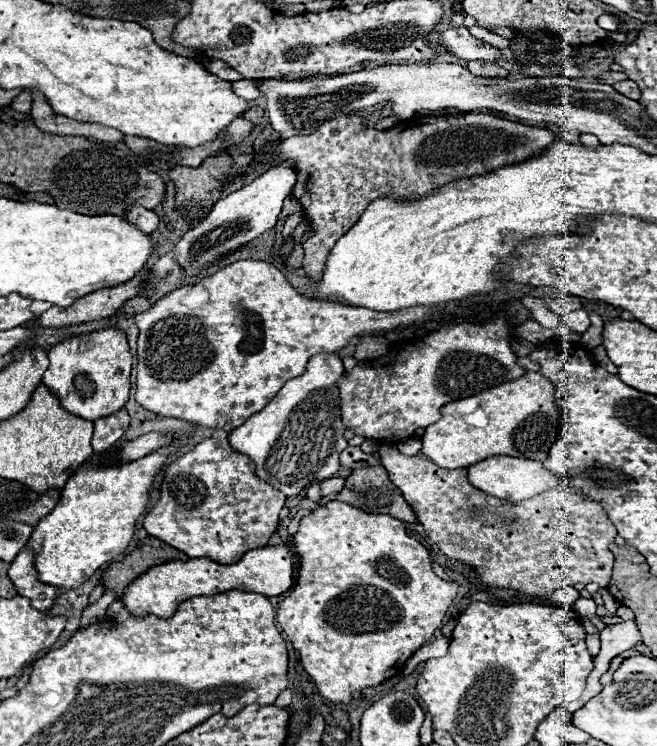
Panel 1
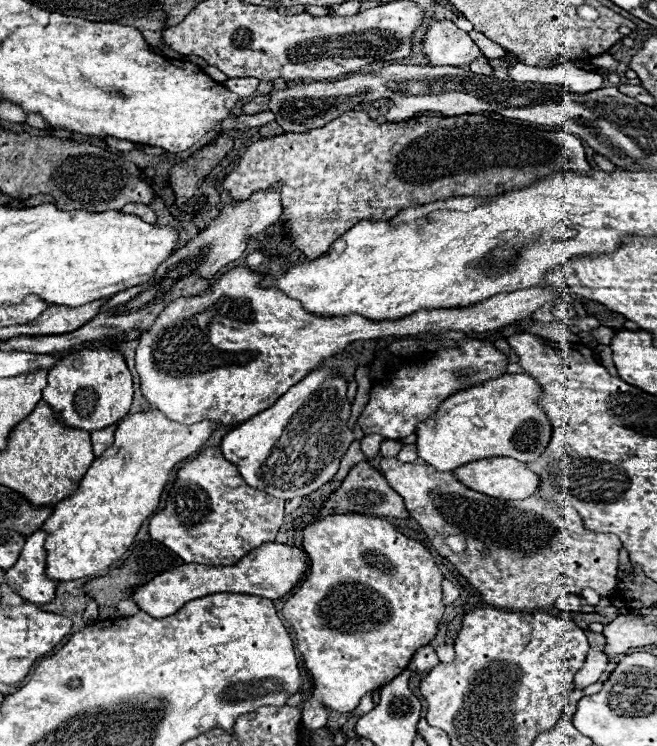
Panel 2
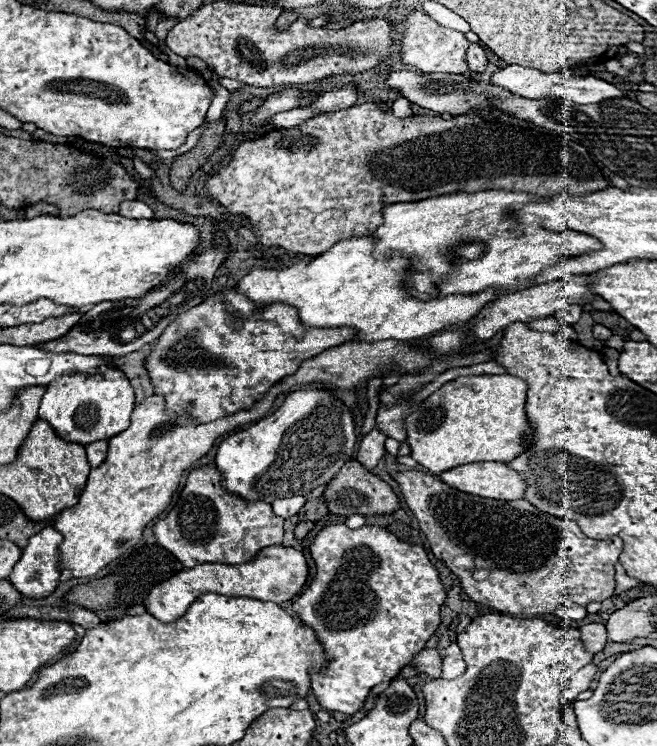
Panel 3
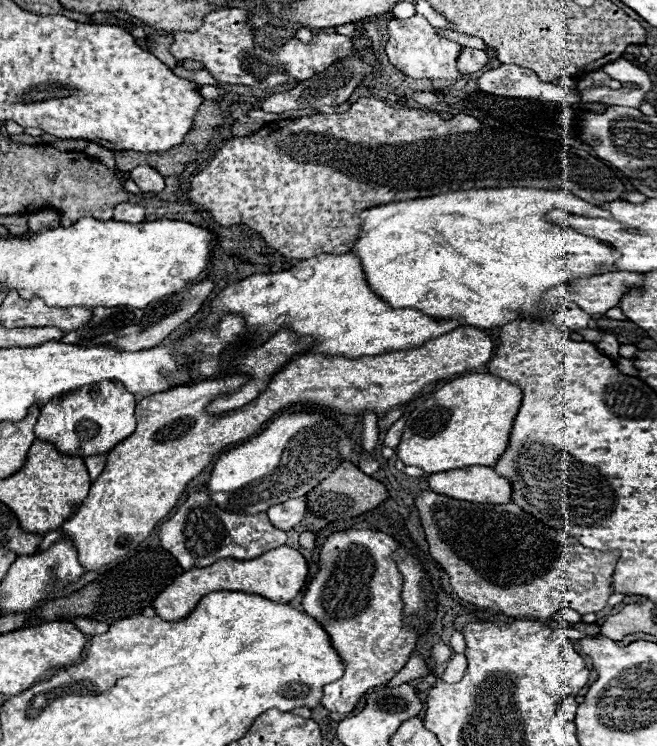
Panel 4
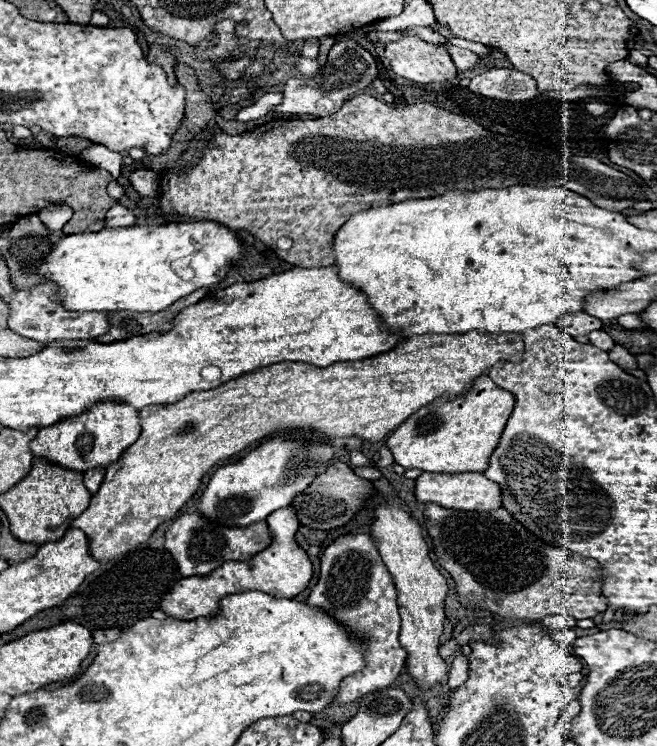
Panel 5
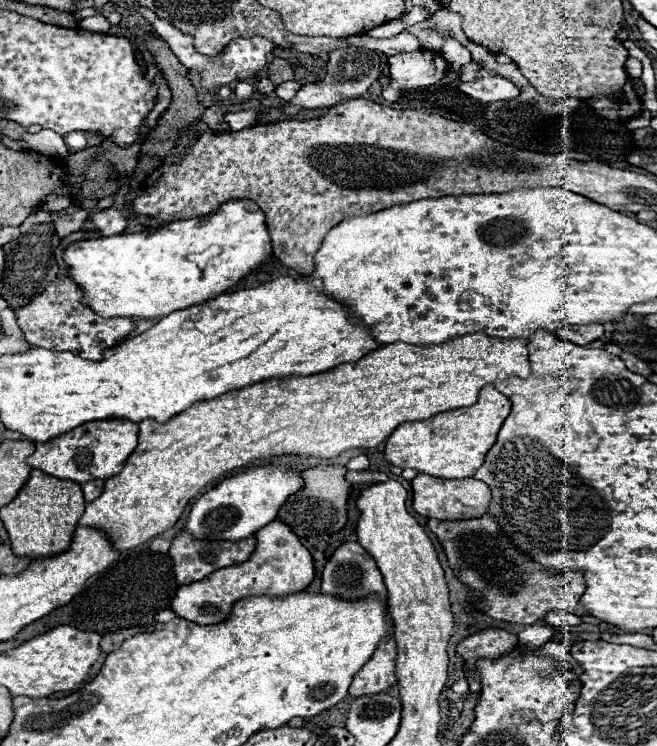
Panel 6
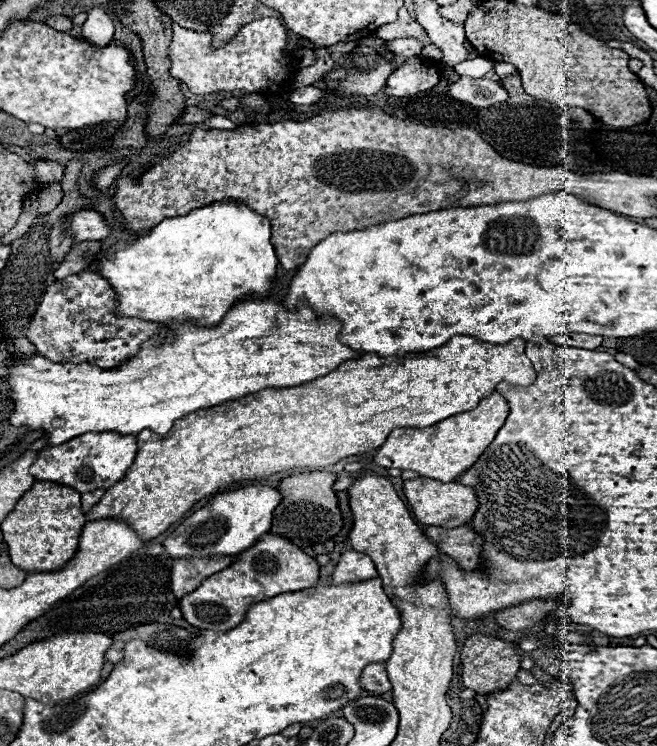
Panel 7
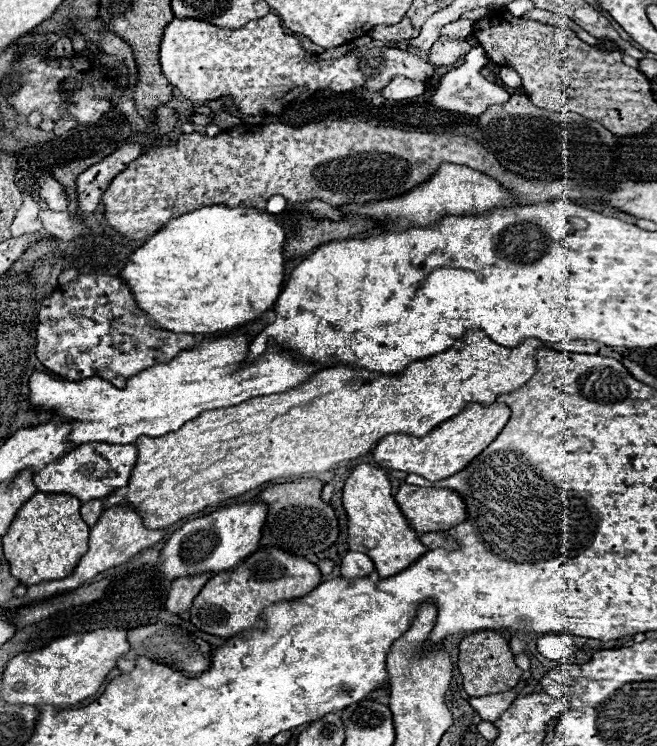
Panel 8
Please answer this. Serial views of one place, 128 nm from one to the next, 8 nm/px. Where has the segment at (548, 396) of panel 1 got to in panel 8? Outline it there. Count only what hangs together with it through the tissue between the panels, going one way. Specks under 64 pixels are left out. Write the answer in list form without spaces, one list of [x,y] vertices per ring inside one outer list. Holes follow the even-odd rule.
[[[494,402],[492,406],[468,404],[460,414],[438,424],[428,436],[414,438],[406,434],[384,436],[374,448],[374,460],[378,466],[388,470],[402,470],[406,474],[418,474],[426,480],[448,478],[462,470],[470,460],[474,460],[508,424],[510,410],[504,404]]]

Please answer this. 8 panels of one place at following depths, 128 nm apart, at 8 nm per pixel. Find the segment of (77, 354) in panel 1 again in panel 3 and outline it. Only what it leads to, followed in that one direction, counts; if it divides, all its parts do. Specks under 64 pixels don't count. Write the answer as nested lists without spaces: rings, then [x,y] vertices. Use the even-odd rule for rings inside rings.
[[[98,370],[98,374],[74,374],[74,378],[58,378],[54,386],[46,388],[46,394],[38,410],[38,418],[48,422],[62,440],[88,446],[98,440],[110,440],[116,434],[124,432],[126,426],[130,426],[132,410],[134,410],[134,390],[128,378],[124,376],[124,372],[122,370]]]

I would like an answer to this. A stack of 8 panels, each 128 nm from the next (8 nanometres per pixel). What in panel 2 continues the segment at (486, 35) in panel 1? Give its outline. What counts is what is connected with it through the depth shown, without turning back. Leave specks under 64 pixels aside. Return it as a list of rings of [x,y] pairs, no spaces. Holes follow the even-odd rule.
[[[472,30],[472,32],[470,32],[470,38],[478,44],[478,48],[482,50],[482,54],[484,54],[486,58],[504,58],[504,56],[506,56],[506,52],[504,52],[498,44],[494,44],[492,40],[488,40],[484,34]]]

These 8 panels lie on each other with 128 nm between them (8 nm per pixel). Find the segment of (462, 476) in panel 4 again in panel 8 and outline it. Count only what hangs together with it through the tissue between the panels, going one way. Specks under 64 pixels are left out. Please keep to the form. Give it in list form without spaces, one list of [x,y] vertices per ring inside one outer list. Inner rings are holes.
[[[402,484],[394,498],[410,528],[418,534],[446,532],[466,520],[464,502],[454,490]]]

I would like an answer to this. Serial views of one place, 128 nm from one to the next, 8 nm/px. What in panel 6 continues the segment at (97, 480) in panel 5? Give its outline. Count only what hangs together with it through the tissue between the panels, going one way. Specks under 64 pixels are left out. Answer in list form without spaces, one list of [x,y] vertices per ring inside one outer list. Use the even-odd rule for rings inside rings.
[[[88,482],[86,486],[82,486],[82,492],[84,492],[84,500],[86,502],[92,502],[96,500],[104,490],[104,482]]]

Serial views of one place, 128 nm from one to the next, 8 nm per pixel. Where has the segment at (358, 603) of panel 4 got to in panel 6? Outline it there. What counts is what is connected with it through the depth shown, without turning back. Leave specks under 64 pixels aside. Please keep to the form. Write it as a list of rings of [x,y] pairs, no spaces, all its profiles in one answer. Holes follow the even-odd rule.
[[[348,542],[336,548],[328,564],[324,566],[322,572],[322,594],[334,594],[344,600],[358,600],[368,594],[378,594],[380,598],[386,598],[386,586],[382,582],[382,574],[374,562],[374,558],[358,544],[358,542]],[[388,638],[380,642],[374,656],[360,668],[360,672],[354,676],[354,682],[350,686],[350,696],[368,696],[368,694],[380,694],[396,684],[396,644],[394,638]]]

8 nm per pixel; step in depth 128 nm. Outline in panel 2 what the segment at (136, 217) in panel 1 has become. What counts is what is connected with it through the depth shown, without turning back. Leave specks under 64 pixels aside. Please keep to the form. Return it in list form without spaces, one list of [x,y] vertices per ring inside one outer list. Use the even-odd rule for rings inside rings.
[[[132,202],[132,204],[126,204],[126,206],[122,208],[122,212],[124,212],[124,214],[136,214],[136,216],[140,216],[142,220],[146,220],[146,222],[150,222],[150,224],[156,222],[156,214],[154,214],[146,204]]]

